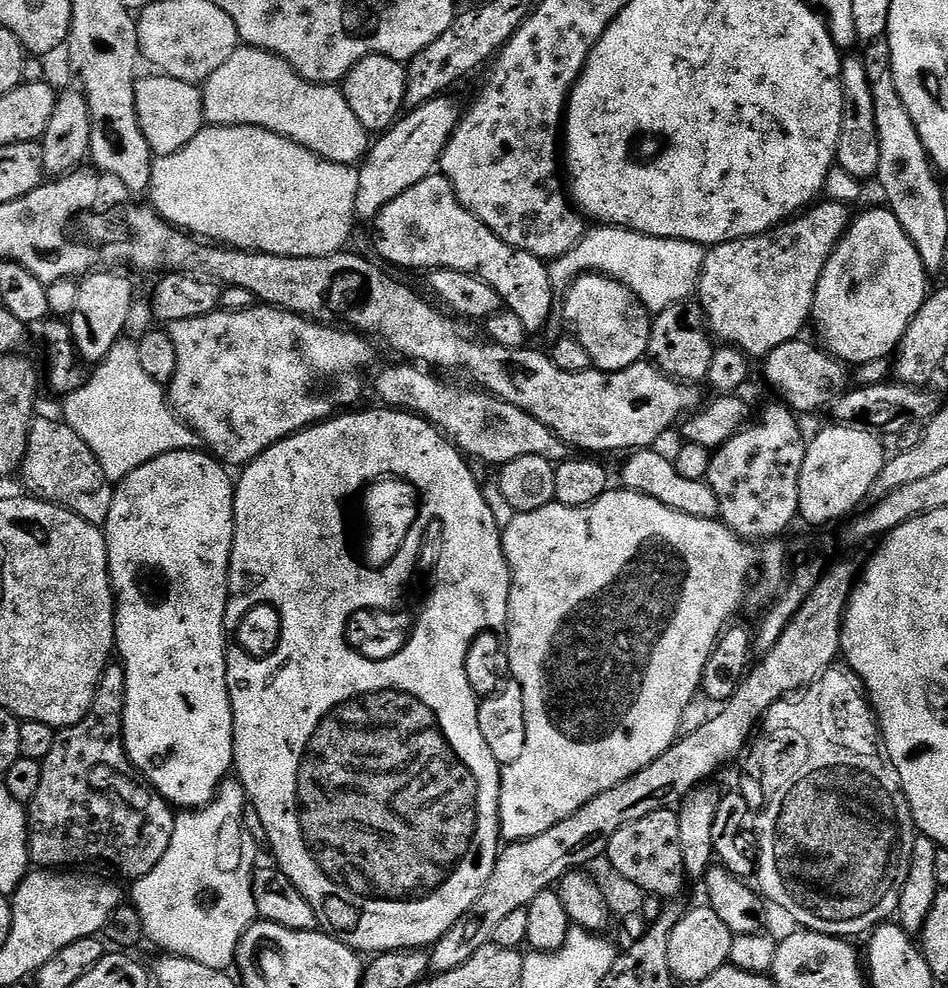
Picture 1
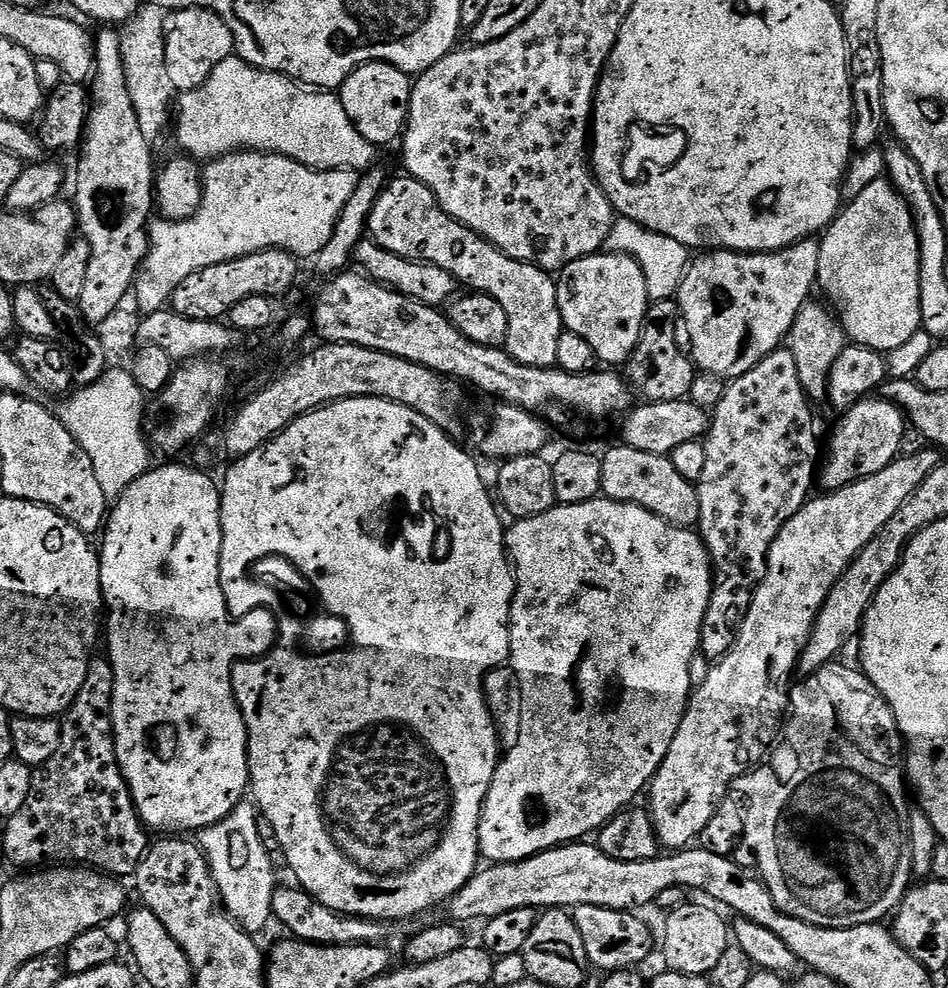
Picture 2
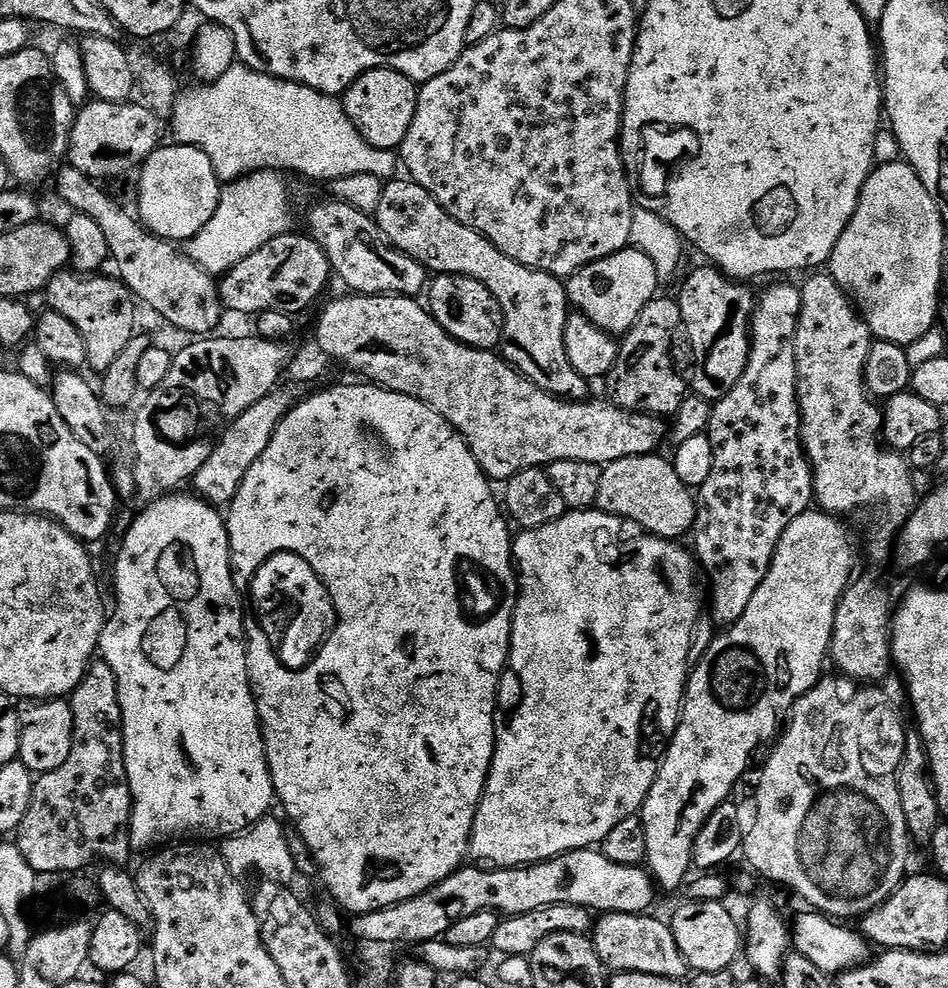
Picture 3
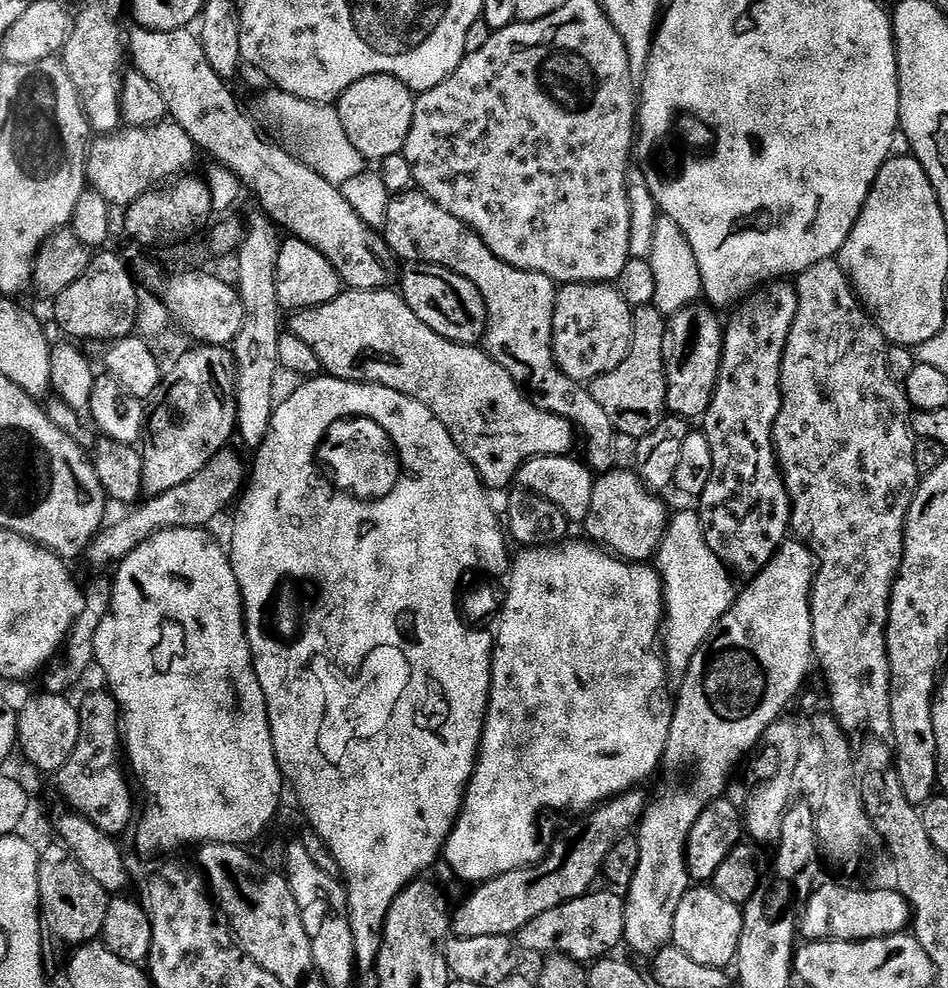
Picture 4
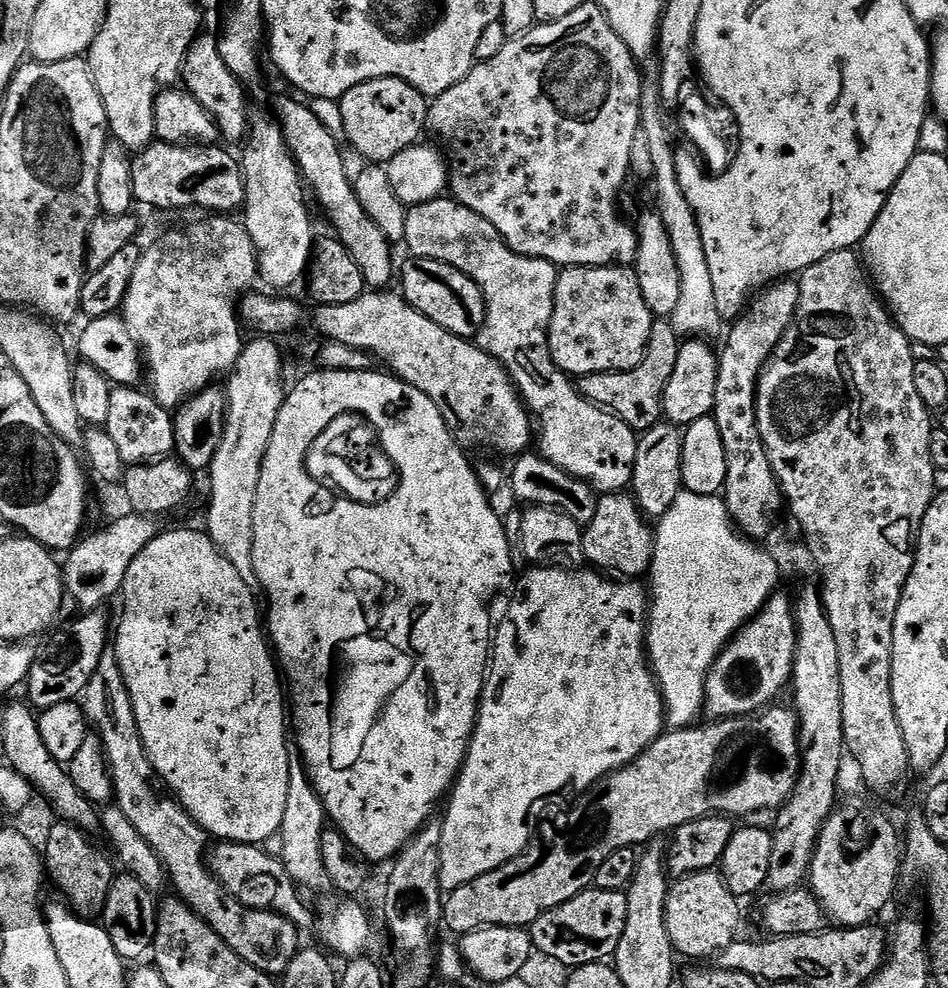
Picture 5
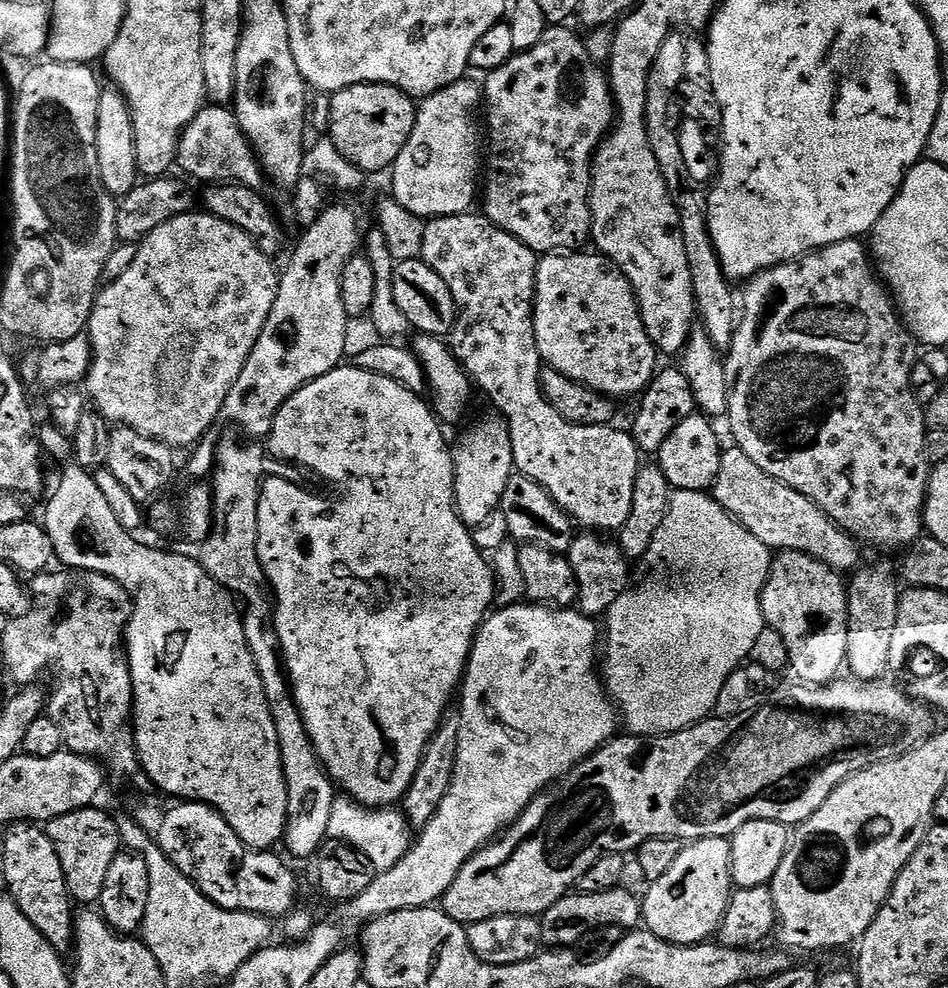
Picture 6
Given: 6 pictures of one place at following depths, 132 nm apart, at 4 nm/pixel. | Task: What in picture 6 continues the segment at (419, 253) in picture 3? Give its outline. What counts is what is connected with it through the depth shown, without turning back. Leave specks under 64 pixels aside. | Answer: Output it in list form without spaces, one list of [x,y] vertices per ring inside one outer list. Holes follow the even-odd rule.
[[[483,214],[463,216],[437,216],[424,225],[419,259],[429,264],[450,286],[450,294],[456,303],[456,325],[450,333],[450,347],[456,361],[468,373],[469,380],[492,399],[491,406],[503,416],[509,426],[513,442],[515,471],[521,476],[538,482],[550,494],[550,498],[581,529],[596,534],[619,533],[631,510],[635,478],[642,467],[642,453],[636,441],[627,431],[617,426],[599,424],[582,426],[562,418],[554,406],[545,400],[540,389],[542,361],[534,334],[534,301],[536,299],[537,253],[518,242],[506,230],[491,224]]]

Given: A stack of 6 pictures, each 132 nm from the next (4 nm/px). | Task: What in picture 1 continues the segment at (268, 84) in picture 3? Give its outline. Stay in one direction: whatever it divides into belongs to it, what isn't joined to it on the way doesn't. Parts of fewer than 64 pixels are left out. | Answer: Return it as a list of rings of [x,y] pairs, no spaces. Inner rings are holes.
[[[239,46],[202,84],[204,119],[209,125],[258,126],[290,138],[335,164],[359,165],[368,155],[370,133],[358,122],[343,91],[330,84],[312,84],[273,52]]]

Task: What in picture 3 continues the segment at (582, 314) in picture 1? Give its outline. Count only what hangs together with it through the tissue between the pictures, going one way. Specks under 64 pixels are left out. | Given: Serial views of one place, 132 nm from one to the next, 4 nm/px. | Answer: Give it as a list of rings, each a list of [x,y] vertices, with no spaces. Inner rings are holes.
[[[631,246],[620,252],[610,254],[598,262],[590,262],[582,266],[575,274],[567,277],[568,303],[577,312],[581,312],[594,326],[604,332],[620,338],[638,322],[638,314],[642,314],[642,306],[655,300],[661,280],[654,270],[654,262],[646,258]]]

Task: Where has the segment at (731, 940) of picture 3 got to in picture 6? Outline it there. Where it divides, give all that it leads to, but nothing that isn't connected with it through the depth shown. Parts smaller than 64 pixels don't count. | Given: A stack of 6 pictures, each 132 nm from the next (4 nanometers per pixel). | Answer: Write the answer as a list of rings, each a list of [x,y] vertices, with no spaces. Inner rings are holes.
[[[707,836],[701,840],[685,843],[674,858],[674,866],[670,866],[670,870],[666,870],[662,878],[651,881],[647,885],[648,893],[643,893],[643,927],[671,944],[703,944],[711,941],[717,935],[734,893],[730,872],[730,854],[730,839],[723,836]]]

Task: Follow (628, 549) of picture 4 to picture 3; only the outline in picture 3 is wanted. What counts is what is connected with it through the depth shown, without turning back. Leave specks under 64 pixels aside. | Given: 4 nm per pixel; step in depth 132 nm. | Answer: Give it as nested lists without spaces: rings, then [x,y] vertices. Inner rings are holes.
[[[651,456],[618,458],[618,462],[603,465],[602,482],[598,482],[595,507],[609,512],[621,521],[633,520],[647,535],[660,536],[663,540],[679,541],[696,527],[697,497],[678,478],[671,459]]]

